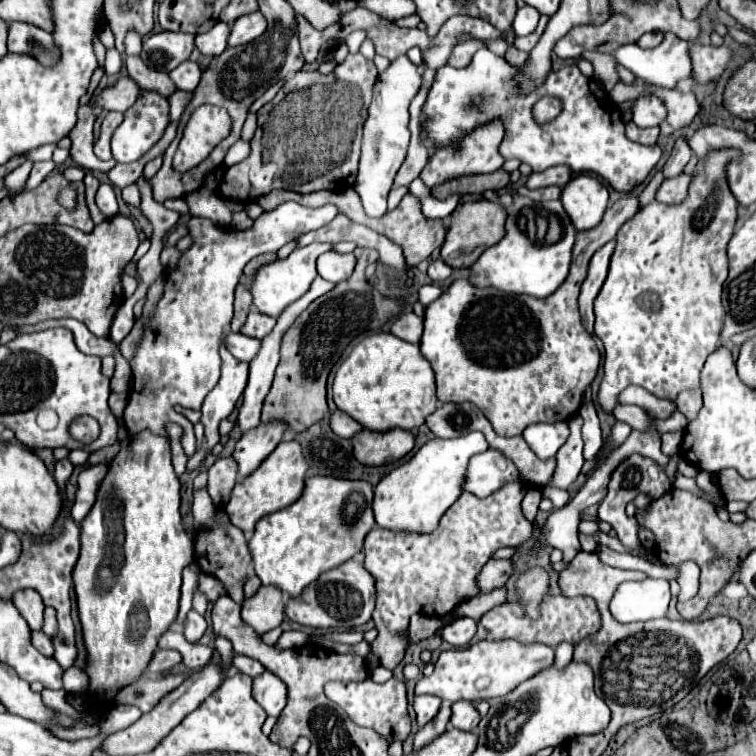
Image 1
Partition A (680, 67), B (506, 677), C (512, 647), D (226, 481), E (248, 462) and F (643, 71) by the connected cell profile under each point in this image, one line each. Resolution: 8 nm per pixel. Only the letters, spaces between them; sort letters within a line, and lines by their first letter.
A F
B C
D
E

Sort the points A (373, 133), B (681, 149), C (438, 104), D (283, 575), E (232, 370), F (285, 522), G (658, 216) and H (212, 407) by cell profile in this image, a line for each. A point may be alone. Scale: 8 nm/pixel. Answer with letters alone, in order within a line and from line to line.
A
B
C
D F
E H
G

